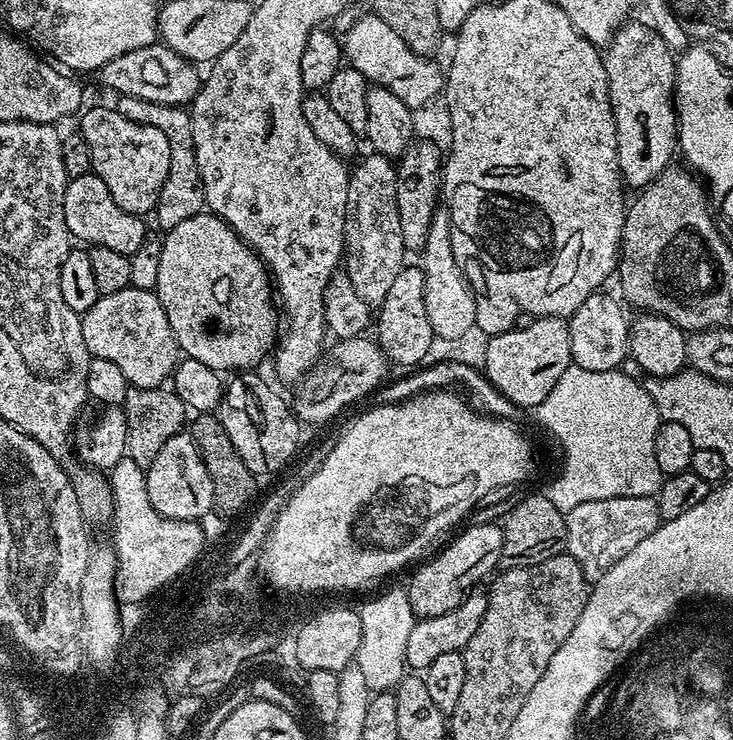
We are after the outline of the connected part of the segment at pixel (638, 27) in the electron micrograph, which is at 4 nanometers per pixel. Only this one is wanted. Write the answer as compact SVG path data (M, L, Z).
M625 22L607 45L603 53L608 79L608 101L616 123L616 161L620 167L620 178L629 189L644 188L658 174L662 174L673 163L672 155L678 152L678 117L676 115L676 61L673 50L668 48L658 33L641 22Z

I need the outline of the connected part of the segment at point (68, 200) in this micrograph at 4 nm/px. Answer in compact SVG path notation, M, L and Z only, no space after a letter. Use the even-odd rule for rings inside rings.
M95 172L71 177L62 198L62 214L66 214L66 226L77 241L88 246L106 246L106 250L118 250L118 254L132 256L146 238L145 221L130 214L114 202L114 194L106 190L106 182L98 178Z

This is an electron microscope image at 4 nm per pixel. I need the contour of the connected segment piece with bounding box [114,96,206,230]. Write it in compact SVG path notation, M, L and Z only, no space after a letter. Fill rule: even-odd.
M120 96L114 107L122 114L122 118L130 118L130 122L138 122L142 126L154 126L166 134L166 142L170 142L170 170L166 174L166 182L160 191L160 197L154 209L154 217L167 230L178 226L178 222L186 222L186 218L194 218L205 211L204 187L202 174L198 174L198 158L194 150L194 130L189 109L174 104L146 102L146 98Z

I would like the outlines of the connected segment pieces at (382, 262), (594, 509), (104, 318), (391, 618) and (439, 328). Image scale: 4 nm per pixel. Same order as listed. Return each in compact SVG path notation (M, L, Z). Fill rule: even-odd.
M379 154L359 157L360 165L351 169L348 177L346 226L344 227L344 271L358 295L371 306L378 306L386 298L391 283L406 267L406 249L398 218L395 193L396 167L391 159Z
M655 497L599 499L582 502L565 513L567 522L567 555L582 566L589 583L595 583L619 558L634 550L643 538L649 537L661 524L660 511Z
M131 286L118 290L118 294L106 294L100 296L98 302L94 302L94 306L90 306L90 310L86 310L80 317L80 325L82 326L82 338L88 347L88 354L93 358L106 358L106 362L114 362L114 366L119 366L123 376L128 380L129 385L134 388L163 388L172 379L172 373L176 371L177 364L182 359L182 353L176 339L174 338L174 330L170 330L170 318L166 318L166 310L162 310L162 302L158 302L155 291L147 292L141 288L133 288Z
M396 588L359 605L358 611L362 622L362 642L356 651L354 663L362 670L366 686L372 694L391 692L406 674L406 641L418 617L412 611L408 595Z
M438 207L426 233L422 249L424 257L418 260L418 266L426 278L426 314L430 318L432 334L442 339L459 338L466 330L476 326L476 295L468 286L468 279L464 277L458 258L454 258L451 225L447 207Z

